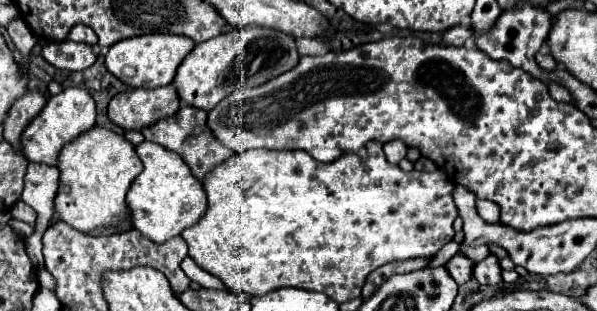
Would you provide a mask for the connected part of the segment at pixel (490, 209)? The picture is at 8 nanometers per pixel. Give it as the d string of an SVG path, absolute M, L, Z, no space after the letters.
M477 200L475 206L477 206L477 212L479 212L479 216L481 216L483 220L487 220L487 222L497 222L497 214L499 214L497 204L493 204L493 202L489 202L489 200Z

